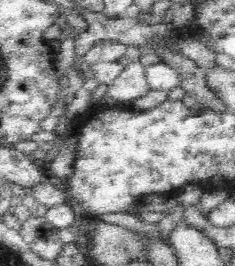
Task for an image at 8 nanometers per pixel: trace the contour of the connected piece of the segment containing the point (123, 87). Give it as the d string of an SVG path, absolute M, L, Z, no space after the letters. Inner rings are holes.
M130 63L120 75L107 85L106 94L117 102L129 104L144 97L151 90L146 75L147 67L142 63Z

